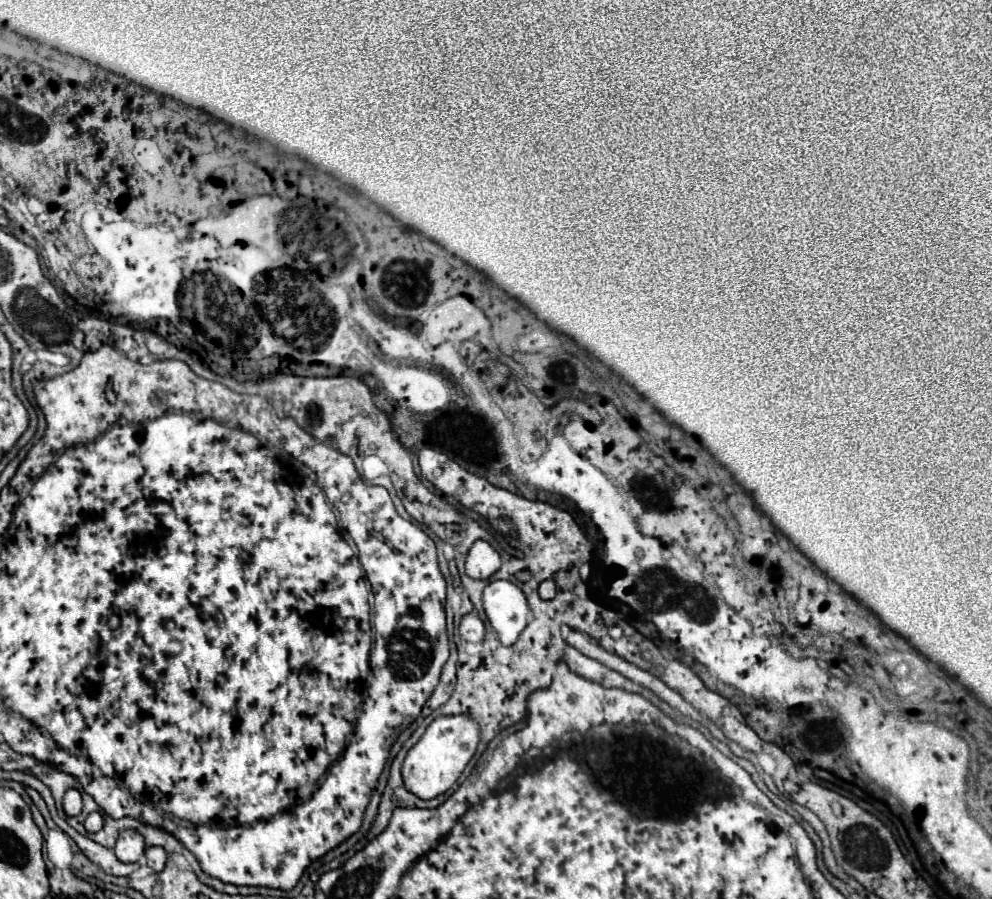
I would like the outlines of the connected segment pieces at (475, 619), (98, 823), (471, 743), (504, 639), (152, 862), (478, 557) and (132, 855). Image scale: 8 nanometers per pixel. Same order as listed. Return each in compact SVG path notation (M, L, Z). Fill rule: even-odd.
M474 611L462 617L460 637L462 637L464 641L470 641L470 643L480 643L480 641L484 641L484 623L480 621L480 617L478 617Z
M90 813L88 817L86 817L86 821L84 821L84 827L86 827L86 831L88 833L98 833L100 829L102 829L102 815L100 813Z
M450 715L450 717L436 717L428 727L426 733L420 737L420 741L408 751L404 763L402 763L402 777L404 787L414 793L420 799L434 799L442 793L446 793L468 761L472 759L476 745L480 739L478 723L472 721L468 715Z
M492 581L482 595L484 611L502 645L514 645L528 623L528 603L522 589L510 581Z
M148 847L146 849L146 859L148 859L148 867L154 871L154 873L160 873L166 865L166 859L168 859L168 853L162 849L162 847Z
M476 541L466 557L466 573L472 579L488 579L500 569L500 555L486 541Z
M126 829L126 831L122 831L120 837L118 837L116 847L114 847L114 853L116 853L116 857L120 857L120 861L124 861L124 863L138 863L140 857L144 855L144 849L146 849L144 837L142 837L138 831Z

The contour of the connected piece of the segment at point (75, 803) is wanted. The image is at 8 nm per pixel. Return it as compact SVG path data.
M68 789L62 803L64 803L64 813L68 817L80 815L80 811L82 811L82 797L80 797L80 793L76 789Z

